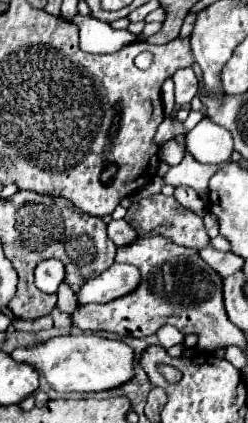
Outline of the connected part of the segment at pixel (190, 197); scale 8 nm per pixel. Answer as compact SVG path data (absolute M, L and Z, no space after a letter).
M178 186L175 188L174 196L185 209L193 211L202 218L207 214L205 202L190 187Z

